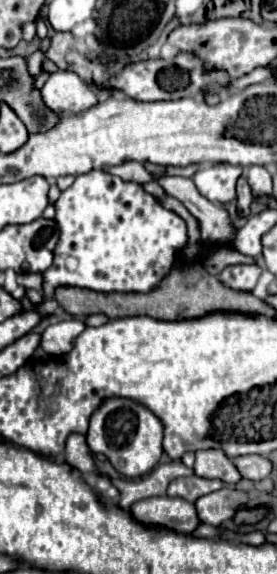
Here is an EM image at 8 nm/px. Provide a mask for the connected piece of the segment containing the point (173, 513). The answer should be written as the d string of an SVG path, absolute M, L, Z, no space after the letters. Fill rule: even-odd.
M170 496L158 498L144 498L130 508L132 516L138 522L152 524L152 526L166 526L176 532L192 534L200 526L200 518L196 514L196 506Z

